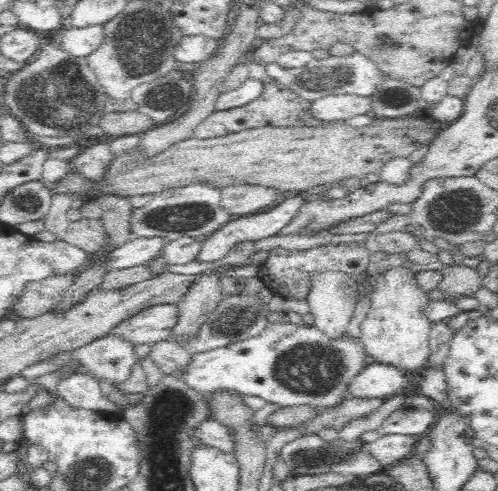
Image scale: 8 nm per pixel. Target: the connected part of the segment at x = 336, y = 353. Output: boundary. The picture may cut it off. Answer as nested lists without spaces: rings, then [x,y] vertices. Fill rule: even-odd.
[[[270,312],[267,316],[267,326],[255,338],[243,342],[232,343],[216,350],[194,354],[191,353],[187,365],[176,376],[188,388],[209,395],[212,391],[224,389],[236,391],[244,396],[258,396],[269,403],[282,406],[300,406],[309,404],[325,410],[340,403],[340,396],[347,390],[349,382],[355,374],[369,364],[363,346],[359,340],[347,334],[346,339],[334,341],[315,326],[301,328],[291,324],[284,313]]]

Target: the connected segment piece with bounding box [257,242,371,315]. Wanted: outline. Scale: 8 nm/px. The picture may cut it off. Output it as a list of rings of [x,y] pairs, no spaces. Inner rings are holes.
[[[361,242],[327,244],[304,251],[275,248],[270,251],[265,264],[260,266],[257,276],[263,283],[267,283],[266,287],[274,295],[288,298],[292,311],[303,315],[310,312],[307,294],[310,292],[312,276],[316,276],[320,272],[343,272],[358,277],[366,271],[370,257],[369,249]]]

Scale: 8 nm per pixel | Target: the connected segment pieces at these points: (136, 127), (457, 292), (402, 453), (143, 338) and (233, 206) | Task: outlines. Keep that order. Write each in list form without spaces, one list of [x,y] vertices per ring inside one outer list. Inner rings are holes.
[[[139,110],[105,113],[100,122],[102,132],[110,133],[116,138],[119,136],[141,136],[154,126],[156,126],[154,119]]]
[[[457,264],[441,272],[437,288],[445,294],[445,300],[454,301],[461,296],[474,296],[480,290],[482,282],[478,270]]]
[[[388,434],[366,444],[366,449],[380,462],[384,469],[396,465],[404,457],[410,456],[416,449],[414,444],[423,439],[423,435],[404,436]]]
[[[159,304],[145,308],[116,324],[106,337],[118,337],[137,344],[153,345],[155,342],[172,339],[173,329],[178,322],[179,311],[176,304]]]
[[[262,185],[221,188],[221,207],[237,218],[258,215],[283,199],[282,191]]]

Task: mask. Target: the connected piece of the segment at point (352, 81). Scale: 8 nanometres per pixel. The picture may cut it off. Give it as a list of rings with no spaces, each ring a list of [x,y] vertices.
[[[354,54],[350,58],[328,58],[326,60],[311,60],[300,68],[280,68],[275,62],[266,64],[265,70],[273,80],[283,84],[288,90],[304,100],[318,100],[328,95],[349,94],[350,96],[369,97],[374,87],[380,84],[380,71],[361,54]]]

